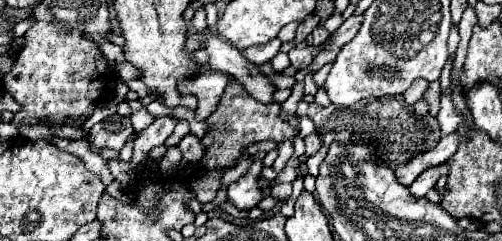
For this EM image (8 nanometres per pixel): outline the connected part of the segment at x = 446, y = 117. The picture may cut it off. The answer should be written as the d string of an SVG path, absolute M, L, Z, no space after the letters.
M447 88L441 96L441 108L439 108L439 114L437 114L437 120L441 124L441 134L447 136L451 134L463 120L463 114L457 112L455 104L453 104L453 98L451 98L451 88Z

